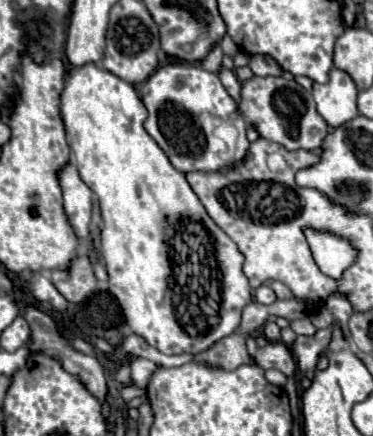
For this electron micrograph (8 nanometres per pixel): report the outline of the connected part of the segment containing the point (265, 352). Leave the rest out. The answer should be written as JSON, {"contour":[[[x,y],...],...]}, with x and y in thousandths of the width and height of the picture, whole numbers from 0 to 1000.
{"contour":[[[665,768],[660,796],[665,796],[665,810],[681,823],[681,833],[697,837],[702,846],[745,846],[761,860],[783,860],[794,846],[788,814],[783,814],[777,796],[751,782],[724,782],[713,796],[697,800],[692,791],[681,791],[681,778]]]}

